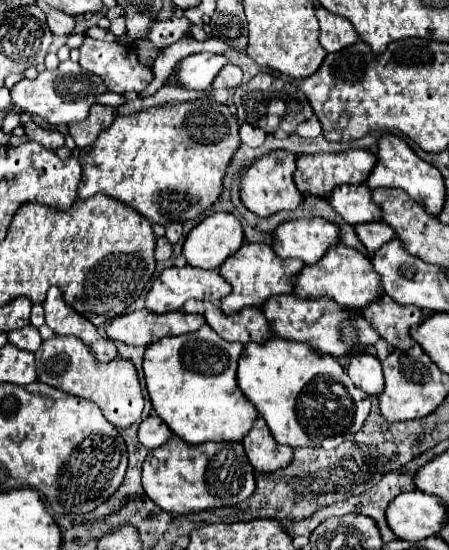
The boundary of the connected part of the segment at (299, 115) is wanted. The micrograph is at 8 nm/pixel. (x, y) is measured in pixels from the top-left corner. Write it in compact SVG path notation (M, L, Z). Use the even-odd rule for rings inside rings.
M258 73L254 79L240 85L234 91L232 101L238 107L238 123L256 125L256 127L264 129L266 133L276 133L276 131L294 133L302 121L306 121L314 115L306 95L292 81L272 77L268 73Z

